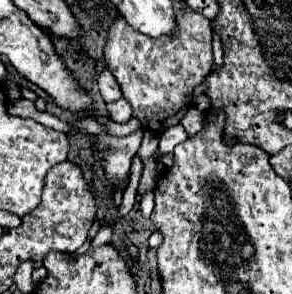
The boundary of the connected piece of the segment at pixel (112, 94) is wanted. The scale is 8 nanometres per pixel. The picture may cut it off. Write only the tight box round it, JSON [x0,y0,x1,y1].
[98,69,122,103]

